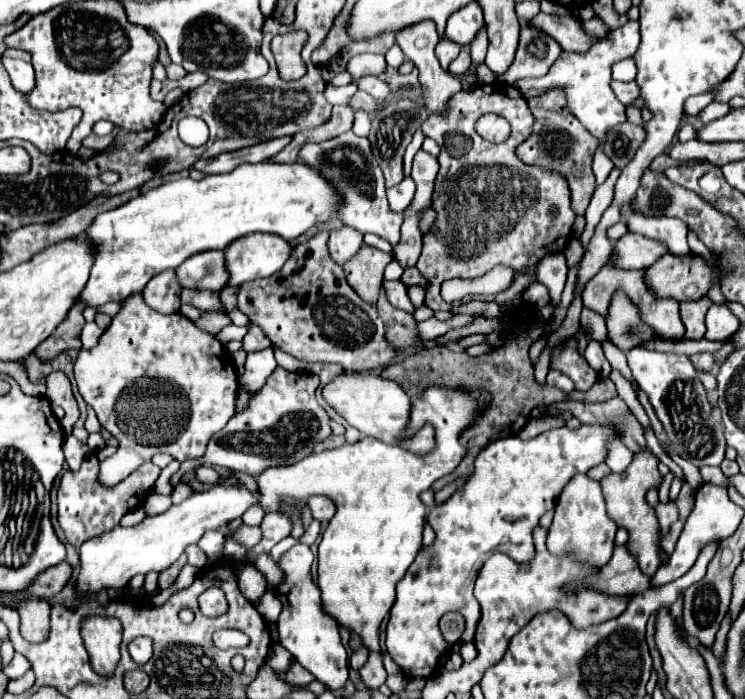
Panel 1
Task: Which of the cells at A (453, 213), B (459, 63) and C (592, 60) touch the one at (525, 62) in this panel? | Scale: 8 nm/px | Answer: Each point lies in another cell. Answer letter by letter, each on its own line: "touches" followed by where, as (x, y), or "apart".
A: touches (505, 83)
B: apart
C: touches (552, 64)

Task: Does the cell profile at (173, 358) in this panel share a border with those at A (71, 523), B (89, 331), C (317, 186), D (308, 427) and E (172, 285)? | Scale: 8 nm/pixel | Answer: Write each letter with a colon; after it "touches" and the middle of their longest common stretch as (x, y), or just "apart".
A: touches (121, 479)
B: touches (96, 344)
C: touches (130, 295)
D: touches (208, 442)
E: touches (155, 309)

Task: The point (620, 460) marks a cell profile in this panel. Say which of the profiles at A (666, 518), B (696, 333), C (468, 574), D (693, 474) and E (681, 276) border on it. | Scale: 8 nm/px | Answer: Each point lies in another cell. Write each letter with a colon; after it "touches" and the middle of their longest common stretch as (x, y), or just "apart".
A: apart
B: apart
C: touches (605, 447)
D: apart
E: apart

